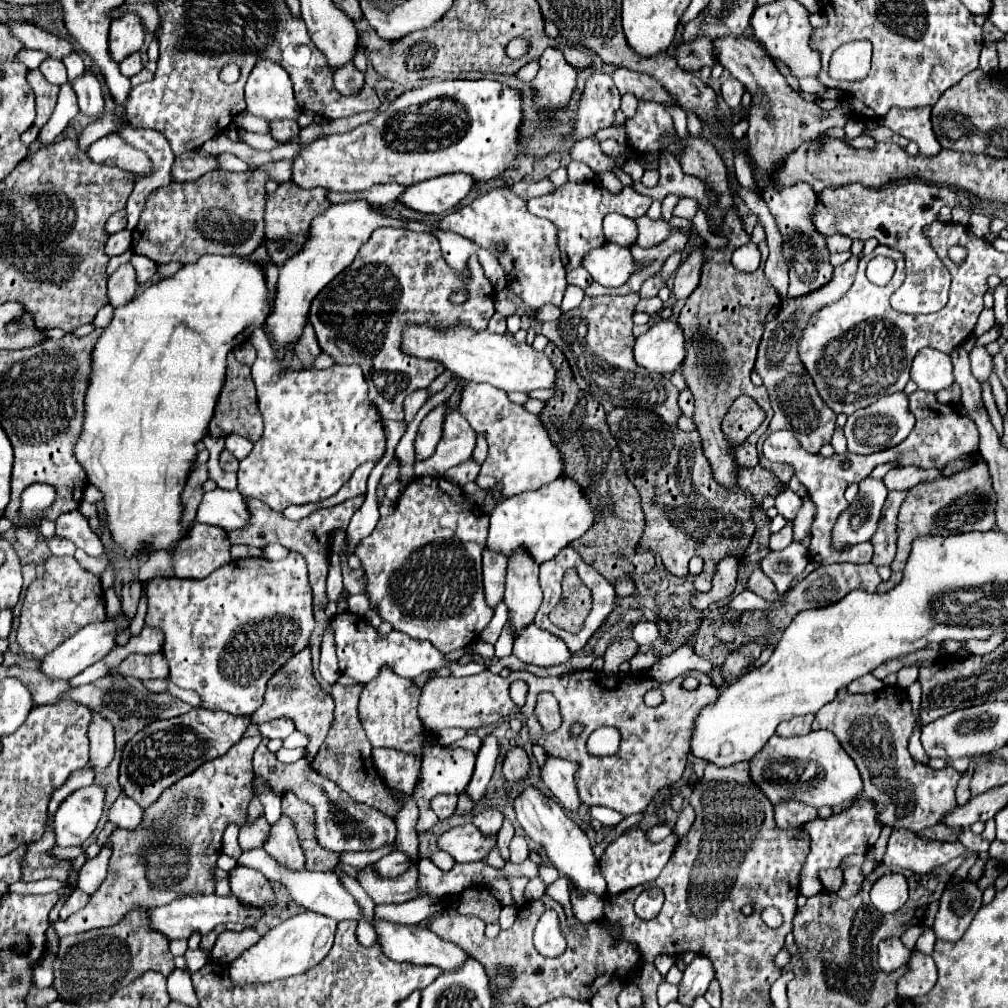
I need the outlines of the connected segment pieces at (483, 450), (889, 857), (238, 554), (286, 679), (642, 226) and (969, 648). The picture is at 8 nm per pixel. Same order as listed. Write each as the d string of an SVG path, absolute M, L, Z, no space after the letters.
M476 433L476 449L474 449L474 459L478 463L482 463L486 459L486 453L488 453L488 443L486 443L486 437L482 433Z
M904 829L904 831L892 831L882 863L898 865L900 869L910 869L914 873L930 873L936 865L944 865L960 855L972 857L976 853L966 849L962 843L928 841Z
M232 545L230 555L232 555L232 559L244 559L244 557L262 557L262 549L248 547L248 545Z
M306 645L306 649L302 649L292 659L288 659L288 665L282 665L272 675L272 679L266 685L264 703L254 713L254 723L266 723L266 721L280 719L280 717L292 719L294 727L300 733L308 735L308 751L312 755L316 755L318 749L320 749L320 745L324 743L324 737L326 737L326 733L330 729L332 719L334 719L332 711L334 711L334 701L332 701L332 697L326 691L322 691L322 687L318 685L318 681L312 675L310 645Z
M642 215L642 217L636 219L636 225L638 225L638 239L636 239L636 243L640 247L658 245L670 235L670 225L666 221L662 221L662 219L654 221L648 215Z
M994 633L987 640L968 640L963 644L963 650L974 655L985 655L991 653L1006 639L1006 633Z

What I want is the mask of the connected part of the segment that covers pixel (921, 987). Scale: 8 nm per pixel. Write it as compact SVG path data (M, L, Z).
M912 949L908 959L908 971L898 979L898 995L900 997L914 997L928 993L936 983L936 965L930 955L924 955Z

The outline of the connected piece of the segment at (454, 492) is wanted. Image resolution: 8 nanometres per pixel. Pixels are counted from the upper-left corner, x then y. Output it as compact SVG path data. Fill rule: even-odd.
M416 477L410 485L406 485L402 495L398 497L394 513L388 517L382 517L378 521L376 529L368 537L364 537L358 543L358 547L354 549L354 555L360 559L364 575L366 575L364 593L370 597L370 607L380 615L382 621L388 621L394 627L394 631L408 633L414 639L426 639L442 653L450 653L454 649L470 645L472 641L478 639L478 635L474 635L474 633L480 633L490 623L490 619L494 615L494 611L484 601L484 589L482 589L482 551L486 545L486 537L488 537L488 515L482 511L482 507L470 503L458 485L454 485L452 481L448 481L444 477Z

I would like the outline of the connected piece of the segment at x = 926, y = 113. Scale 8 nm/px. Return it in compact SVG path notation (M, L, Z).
M890 109L888 117L882 117L882 125L908 141L914 141L926 157L940 151L940 143L930 125L930 109Z

